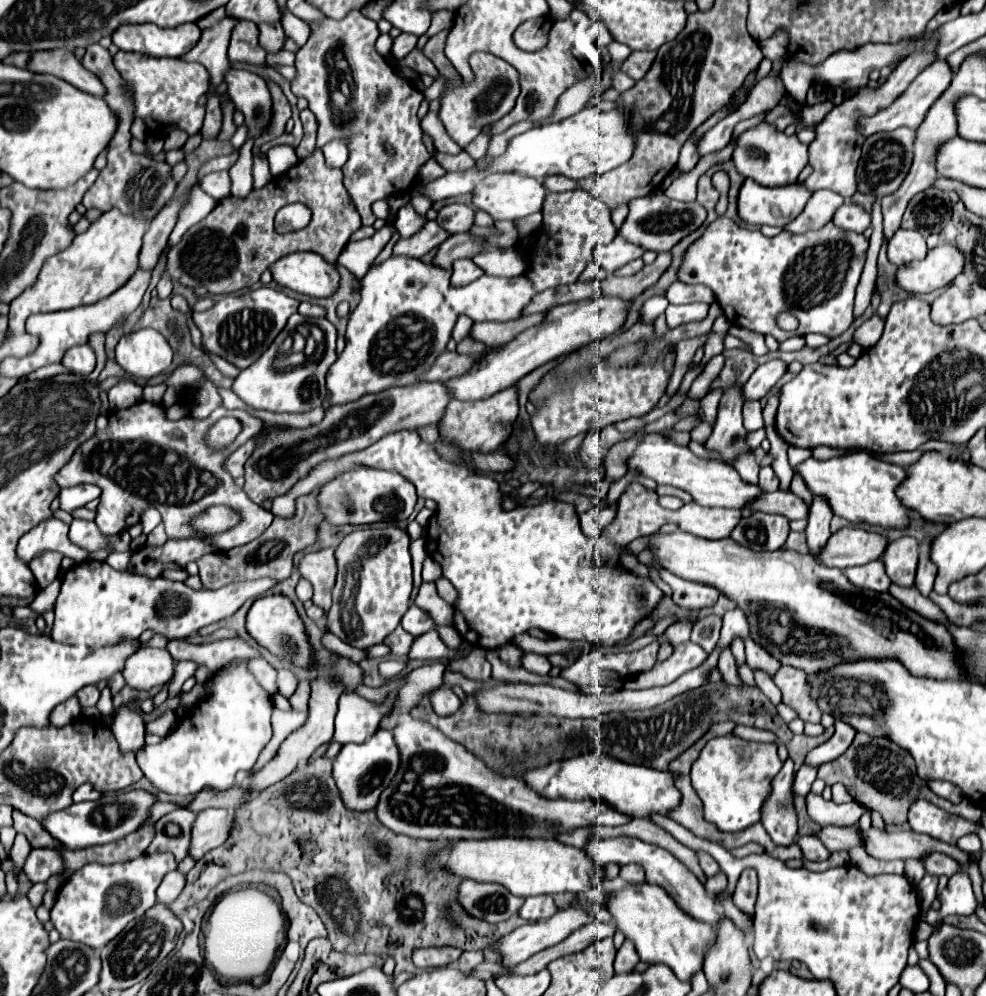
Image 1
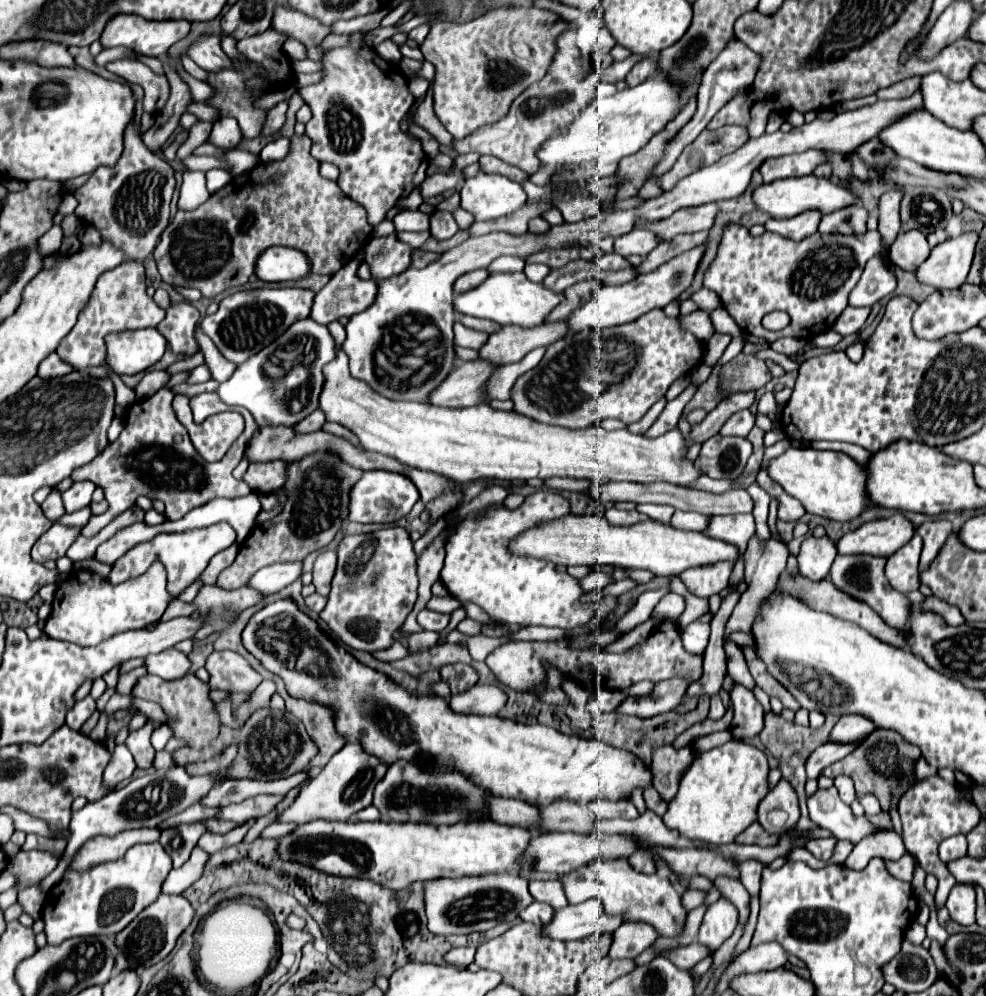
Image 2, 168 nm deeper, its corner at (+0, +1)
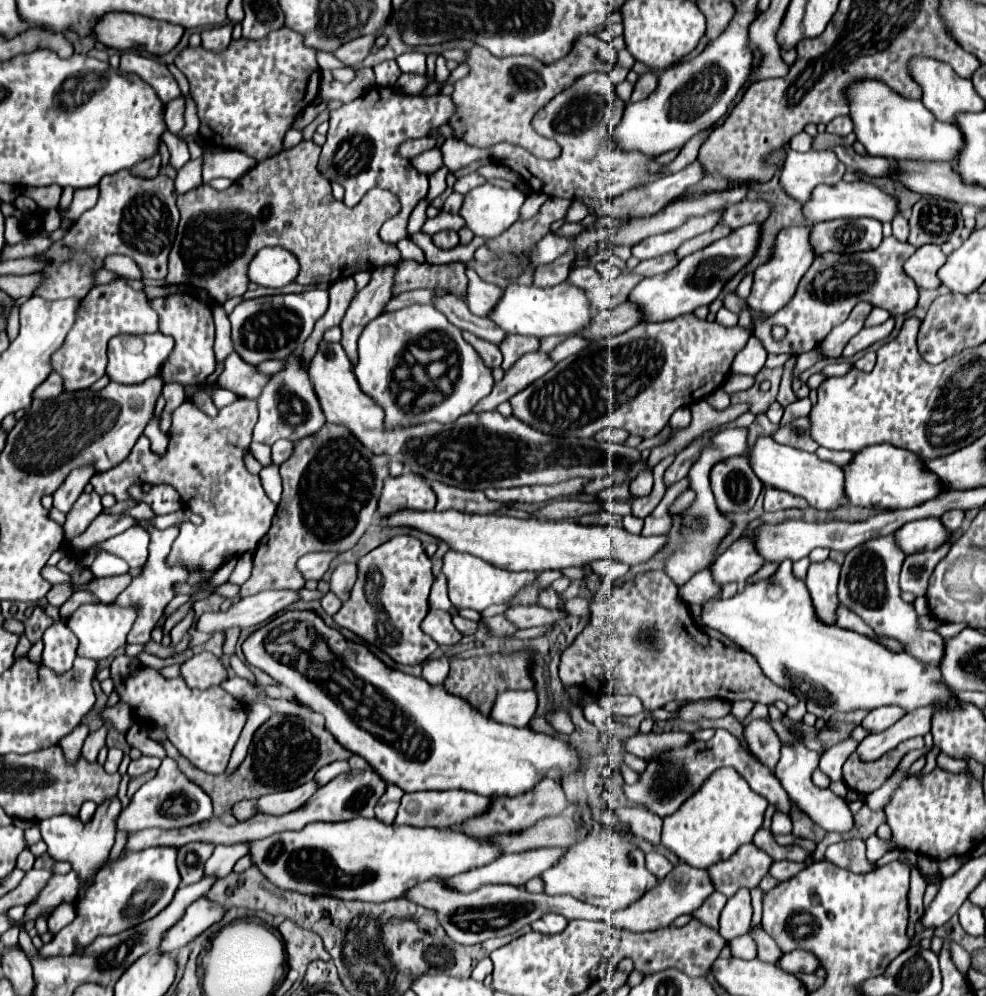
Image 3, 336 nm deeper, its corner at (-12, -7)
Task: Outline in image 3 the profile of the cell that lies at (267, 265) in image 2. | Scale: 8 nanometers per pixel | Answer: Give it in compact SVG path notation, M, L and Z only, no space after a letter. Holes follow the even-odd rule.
M262 248L248 266L250 282L268 288L282 288L294 282L298 272L298 258L282 248Z

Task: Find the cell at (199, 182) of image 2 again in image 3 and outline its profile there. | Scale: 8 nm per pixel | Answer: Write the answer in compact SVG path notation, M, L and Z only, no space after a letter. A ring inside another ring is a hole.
M206 148L204 150L204 170L202 170L202 178L204 178L204 184L210 184L216 178L238 180L252 166L256 166L256 160L252 156L248 156L248 154L244 154L244 152L230 150L230 152L212 154L212 150Z

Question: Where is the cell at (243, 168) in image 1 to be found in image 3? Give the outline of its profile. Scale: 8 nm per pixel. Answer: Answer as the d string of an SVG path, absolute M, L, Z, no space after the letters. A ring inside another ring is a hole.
M280 28L270 32L262 40L232 40L232 44L220 52L220 56L204 48L184 48L174 62L190 82L192 98L198 106L200 138L212 146L230 146L246 152L248 156L262 162L264 158L282 150L284 134L288 132L294 116L302 112L318 94L320 68L316 64L316 50L304 44L304 38L290 30Z

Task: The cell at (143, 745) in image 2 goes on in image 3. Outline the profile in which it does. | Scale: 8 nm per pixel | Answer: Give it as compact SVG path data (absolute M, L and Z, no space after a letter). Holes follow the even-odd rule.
M142 756L142 758L130 762L130 766L128 766L128 774L130 774L130 778L134 778L134 776L140 776L140 774L144 774L144 772L158 770L160 764L162 764L160 758L148 758L148 756Z

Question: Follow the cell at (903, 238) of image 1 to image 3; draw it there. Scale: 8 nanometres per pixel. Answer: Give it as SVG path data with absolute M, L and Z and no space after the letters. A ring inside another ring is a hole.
M926 244L926 246L920 246L904 262L904 270L908 276L914 278L918 288L938 288L940 280L938 280L936 272L944 262L946 262L946 256L942 254L940 246Z

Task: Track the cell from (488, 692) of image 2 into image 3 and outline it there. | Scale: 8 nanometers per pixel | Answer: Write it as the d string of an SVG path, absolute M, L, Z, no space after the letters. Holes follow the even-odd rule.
M506 690L496 696L490 718L510 726L528 726L528 720L536 712L536 704L534 690Z

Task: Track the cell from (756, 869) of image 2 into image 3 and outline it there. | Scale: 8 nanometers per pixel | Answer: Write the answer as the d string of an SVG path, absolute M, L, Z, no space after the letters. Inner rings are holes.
M774 862L770 866L770 874L782 882L782 880L788 880L790 876L796 876L796 872L800 872L802 868L806 868L806 866L798 864L798 862Z

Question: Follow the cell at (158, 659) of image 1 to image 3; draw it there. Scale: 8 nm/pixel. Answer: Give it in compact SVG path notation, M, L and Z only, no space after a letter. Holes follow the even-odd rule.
M200 652L180 666L180 678L188 684L188 688L206 690L210 686L218 686L222 680L226 680L226 676L228 670L210 652Z

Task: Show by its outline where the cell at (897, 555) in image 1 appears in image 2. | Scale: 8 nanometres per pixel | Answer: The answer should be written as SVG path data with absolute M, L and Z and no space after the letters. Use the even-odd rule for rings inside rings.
M918 534L904 544L898 552L888 556L886 562L886 578L896 588L898 592L912 592L918 590L918 562L920 562L920 552L922 552L922 540Z

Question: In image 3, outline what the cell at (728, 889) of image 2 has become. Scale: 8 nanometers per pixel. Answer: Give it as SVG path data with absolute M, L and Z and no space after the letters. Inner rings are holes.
M762 924L756 926L754 930L748 932L752 936L752 940L756 942L756 948L758 948L758 960L762 962L776 962L780 958L780 948L776 946L776 942L764 932Z

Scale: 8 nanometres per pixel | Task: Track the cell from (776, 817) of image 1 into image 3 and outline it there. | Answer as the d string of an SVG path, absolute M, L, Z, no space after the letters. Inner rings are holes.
M776 812L772 816L772 834L778 836L778 834L790 834L792 832L792 820L786 812Z

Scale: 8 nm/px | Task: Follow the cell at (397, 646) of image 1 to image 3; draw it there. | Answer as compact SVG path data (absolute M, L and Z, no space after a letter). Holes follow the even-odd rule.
M430 610L421 623L421 629L440 646L452 646L462 636L454 630L452 616L442 610Z

